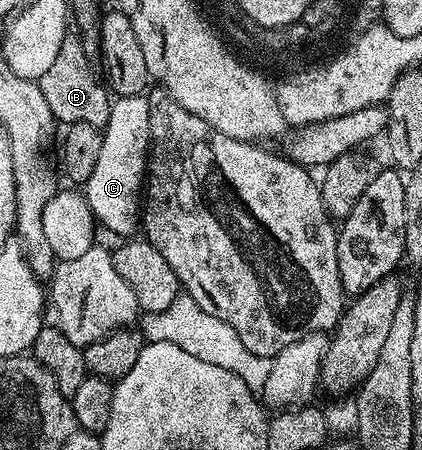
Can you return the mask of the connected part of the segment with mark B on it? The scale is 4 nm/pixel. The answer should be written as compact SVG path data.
M68 33L59 46L55 62L38 80L42 97L46 97L46 105L50 105L50 113L61 124L85 123L101 129L107 125L113 100L97 68L96 71L92 68L92 63L93 56L86 53L83 38L79 34Z

